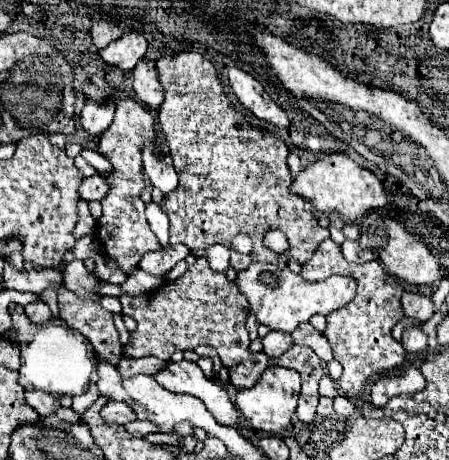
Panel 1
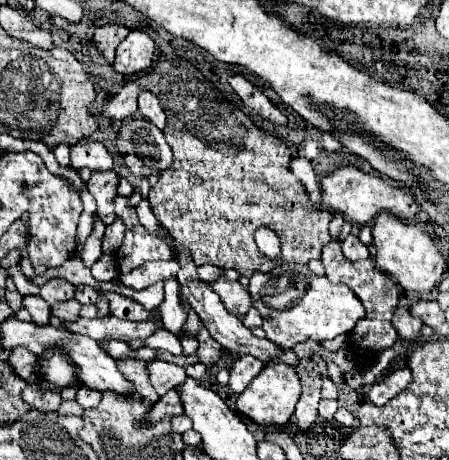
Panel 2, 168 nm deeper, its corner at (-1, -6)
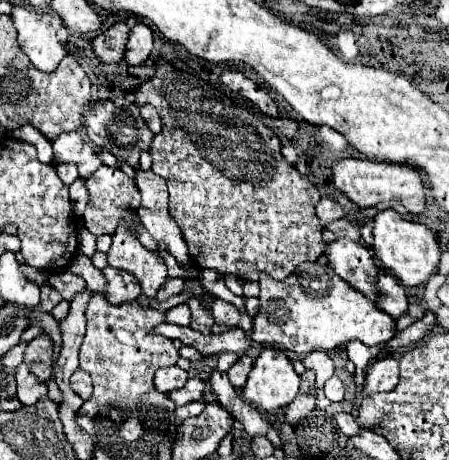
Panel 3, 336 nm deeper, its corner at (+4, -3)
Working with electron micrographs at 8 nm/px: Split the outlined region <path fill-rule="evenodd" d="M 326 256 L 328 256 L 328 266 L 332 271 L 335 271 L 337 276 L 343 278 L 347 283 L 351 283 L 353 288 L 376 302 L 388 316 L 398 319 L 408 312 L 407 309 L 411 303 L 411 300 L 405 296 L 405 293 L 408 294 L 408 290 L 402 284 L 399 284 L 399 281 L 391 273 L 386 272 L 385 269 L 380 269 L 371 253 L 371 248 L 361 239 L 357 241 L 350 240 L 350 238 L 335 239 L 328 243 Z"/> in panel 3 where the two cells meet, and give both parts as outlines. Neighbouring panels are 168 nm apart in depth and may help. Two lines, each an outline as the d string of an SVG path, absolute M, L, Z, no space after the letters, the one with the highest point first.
M338 238L328 243L326 256L328 266L337 276L378 303L379 297L375 286L380 266L374 259L371 248L361 239L356 241L350 238Z
M385 269L378 271L375 289L379 297L377 305L388 316L398 319L408 312L407 309L411 303L411 300L405 296L405 293L408 294L408 290Z

